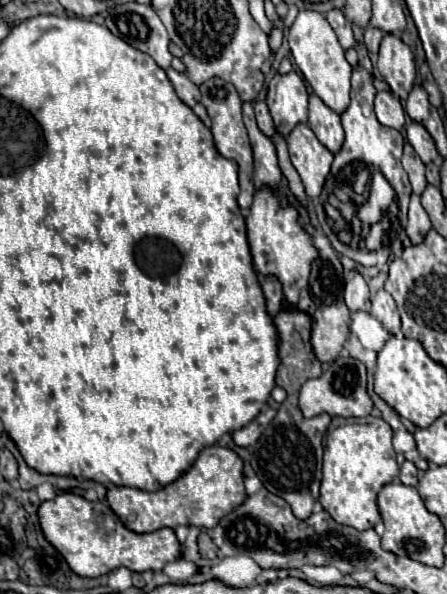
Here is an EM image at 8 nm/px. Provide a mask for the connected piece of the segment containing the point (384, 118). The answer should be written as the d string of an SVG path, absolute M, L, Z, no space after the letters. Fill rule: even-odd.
M378 91L376 93L374 111L376 111L376 117L382 125L398 129L398 131L404 127L404 121L406 121L404 109L402 109L400 101L390 91Z

